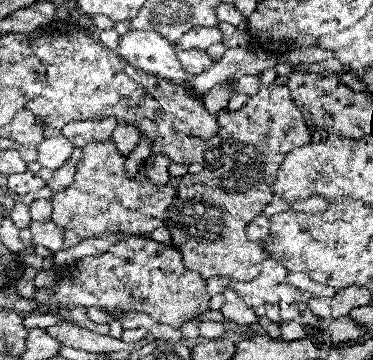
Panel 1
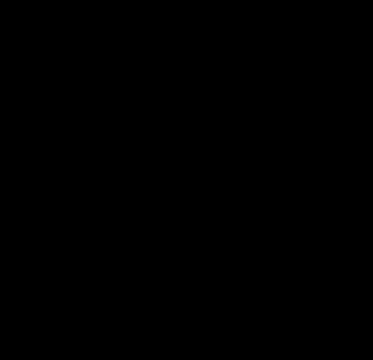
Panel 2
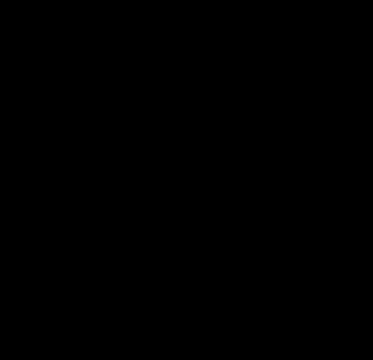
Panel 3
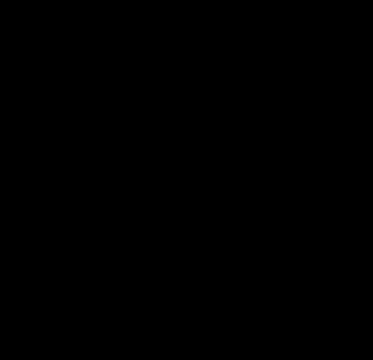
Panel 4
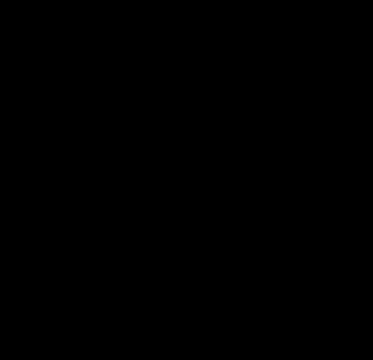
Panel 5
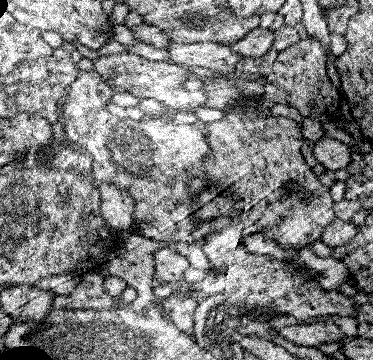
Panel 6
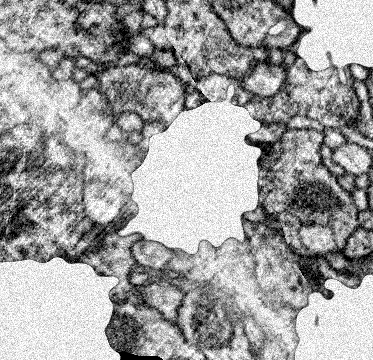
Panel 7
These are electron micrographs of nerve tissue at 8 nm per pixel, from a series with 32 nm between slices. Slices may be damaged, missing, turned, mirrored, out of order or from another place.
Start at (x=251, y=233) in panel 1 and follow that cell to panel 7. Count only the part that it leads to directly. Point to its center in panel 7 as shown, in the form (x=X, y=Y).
(x=102, y=204)

